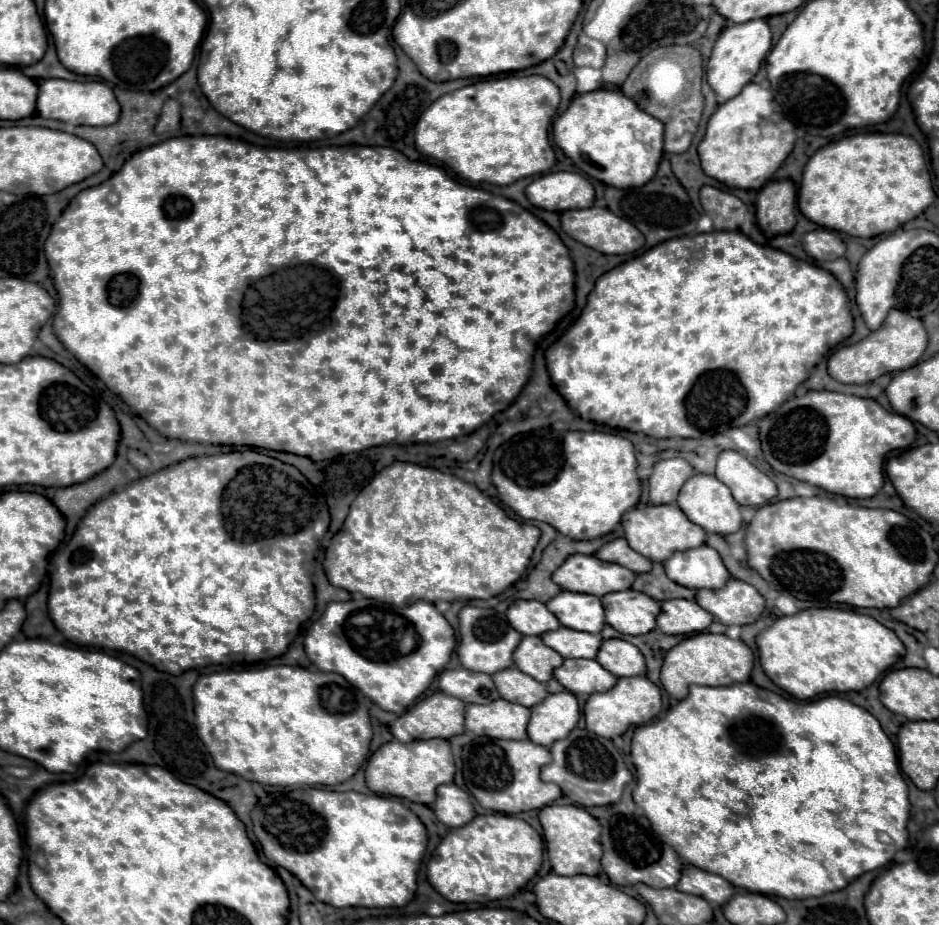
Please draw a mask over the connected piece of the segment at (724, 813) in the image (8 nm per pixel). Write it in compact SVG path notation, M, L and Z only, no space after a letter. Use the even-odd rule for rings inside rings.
M753 682L731 684L731 686L691 686L691 696L683 698L673 706L663 720L655 720L635 728L631 742L631 760L637 770L637 786L633 790L635 804L645 812L653 830L657 830L663 842L669 842L673 850L693 866L719 874L733 886L765 896L783 896L789 900L803 900L811 896L823 896L827 892L843 890L849 882L861 874L881 868L893 860L893 856L907 846L907 820L909 820L909 798L907 784L897 764L897 752L889 736L879 726L877 718L865 708L841 698L825 696L811 702L799 702L783 698L781 694L767 689L761 690Z

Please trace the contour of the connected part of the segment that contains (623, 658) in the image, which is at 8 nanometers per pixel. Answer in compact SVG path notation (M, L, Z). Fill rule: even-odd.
M603 640L595 660L615 676L643 676L647 672L641 650L627 640Z

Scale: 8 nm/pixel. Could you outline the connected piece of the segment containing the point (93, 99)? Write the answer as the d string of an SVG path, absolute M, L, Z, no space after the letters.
M39 80L37 112L43 118L61 120L73 126L111 126L121 116L121 106L113 90L105 82L69 82L69 80Z

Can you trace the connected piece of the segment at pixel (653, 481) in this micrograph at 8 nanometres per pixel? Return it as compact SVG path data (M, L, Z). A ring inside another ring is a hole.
M683 458L661 460L653 466L649 478L649 500L651 504L671 504L677 500L681 486L695 474L693 466Z

